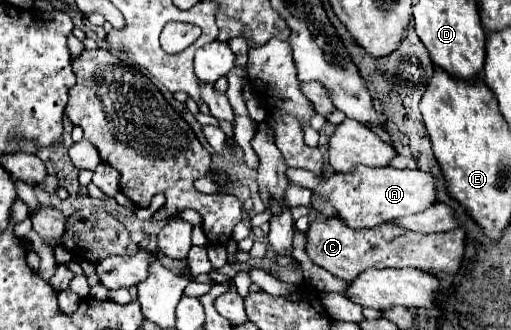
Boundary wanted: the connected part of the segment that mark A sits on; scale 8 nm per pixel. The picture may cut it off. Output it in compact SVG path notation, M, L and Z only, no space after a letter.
M355 166L355 170L343 174L335 172L331 176L313 176L309 170L289 168L285 172L289 184L303 186L313 192L317 198L329 198L329 204L335 208L335 214L349 228L375 228L383 222L393 222L395 218L423 212L427 206L435 204L435 180L431 174L421 170L397 170L397 168L369 168Z

